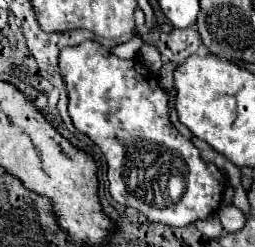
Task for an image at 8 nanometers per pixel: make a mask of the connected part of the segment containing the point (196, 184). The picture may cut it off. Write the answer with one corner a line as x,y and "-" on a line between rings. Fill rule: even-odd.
83,41
81,45
61,49
59,67
69,93
69,117
75,129
103,151
109,167
109,193
117,203
121,201
125,207
135,207
151,223
171,227
187,227
199,219
207,219
219,209
225,175
213,163
205,163
195,145
171,125
167,111
169,93
159,87
157,77
149,73
139,59
119,59
99,41

